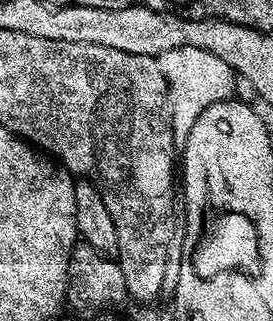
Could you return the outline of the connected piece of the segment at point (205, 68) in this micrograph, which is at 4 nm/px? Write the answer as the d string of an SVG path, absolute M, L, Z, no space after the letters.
M175 46L175 50L167 50L155 59L167 82L169 115L173 117L173 137L177 145L181 146L184 145L187 134L191 134L195 118L199 118L203 110L234 95L235 73L231 66L227 66L227 62L223 62L223 58L211 54L211 50L199 50L195 46Z

